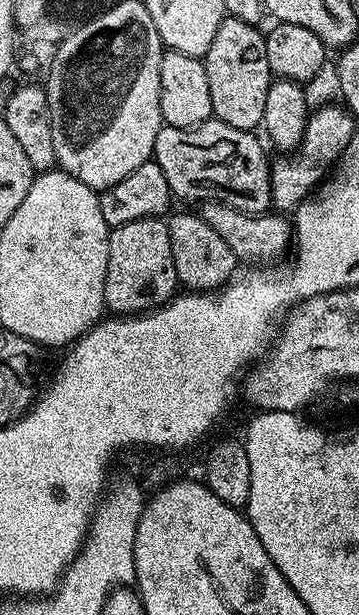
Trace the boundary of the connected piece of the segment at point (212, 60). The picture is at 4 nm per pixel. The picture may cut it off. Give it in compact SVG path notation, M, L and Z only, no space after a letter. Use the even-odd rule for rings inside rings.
M224 16L217 27L217 35L213 35L213 43L209 43L207 56L202 58L205 75L209 75L209 99L213 99L212 114L218 120L229 123L229 127L237 127L255 131L262 126L265 115L265 95L269 95L269 87L273 74L267 58L267 38L256 26L241 23L241 19Z

